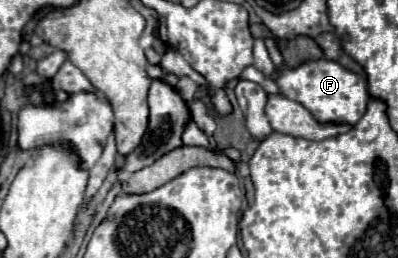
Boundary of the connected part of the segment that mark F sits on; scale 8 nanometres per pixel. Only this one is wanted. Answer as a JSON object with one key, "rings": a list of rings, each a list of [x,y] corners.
{"rings":[[[329,59],[309,61],[297,69],[283,69],[281,75],[277,77],[277,85],[281,89],[281,95],[307,107],[313,113],[313,117],[321,123],[331,121],[331,123],[355,125],[367,111],[369,91],[365,79]]]}

